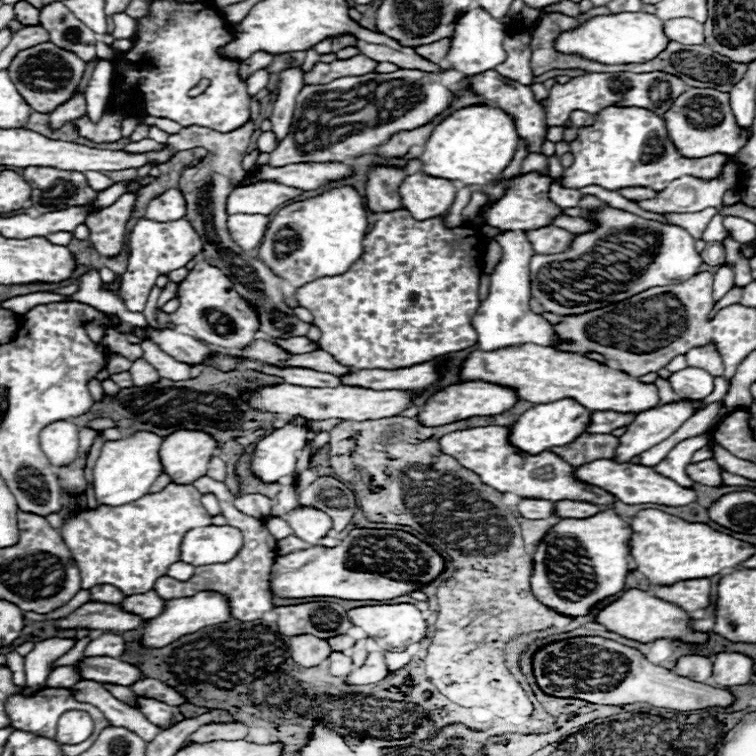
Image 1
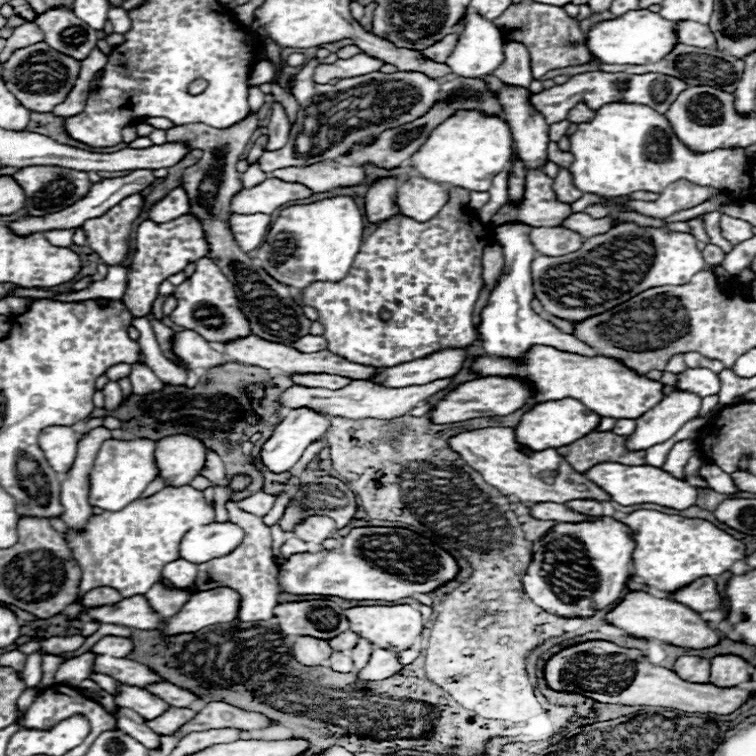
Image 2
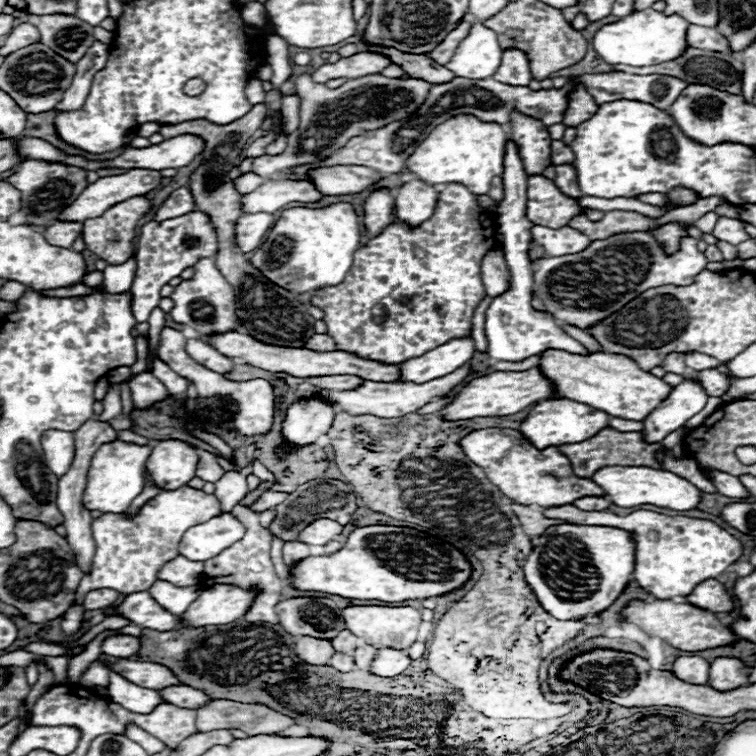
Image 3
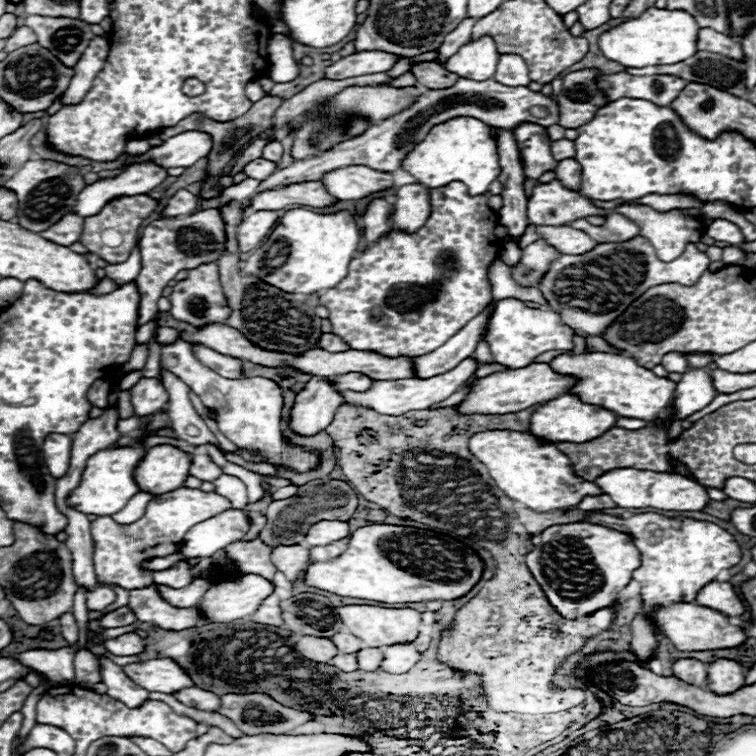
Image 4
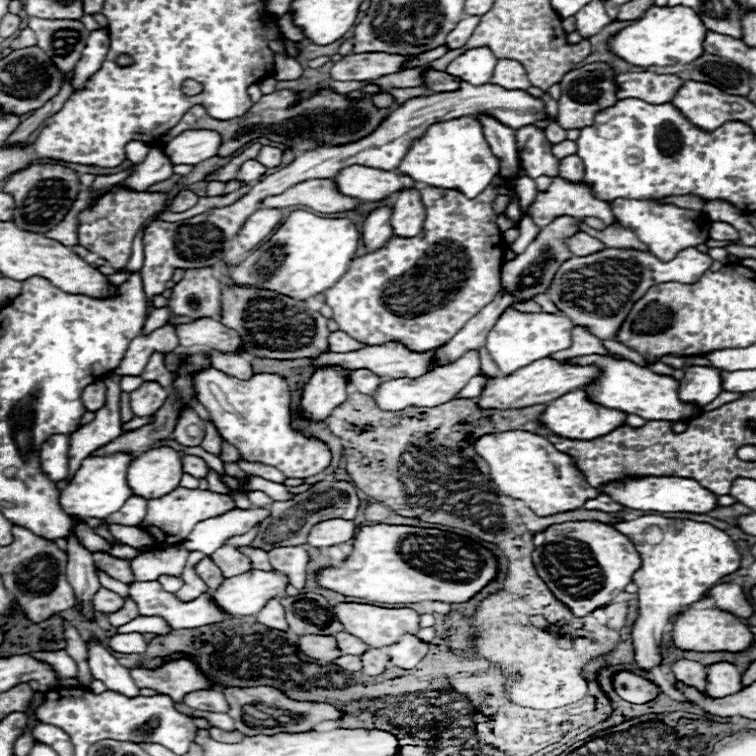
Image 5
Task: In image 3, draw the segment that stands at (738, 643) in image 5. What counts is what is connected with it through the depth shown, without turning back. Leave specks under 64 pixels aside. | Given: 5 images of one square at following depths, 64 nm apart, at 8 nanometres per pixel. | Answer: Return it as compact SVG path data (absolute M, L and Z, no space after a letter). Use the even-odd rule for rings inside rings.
M654 600L650 604L632 602L630 606L624 608L622 616L628 622L634 622L648 636L660 636L662 640L666 640L670 646L674 646L678 650L698 652L698 650L708 650L708 648L716 648L716 646L728 646L728 644L740 640L732 632L732 628L728 628L726 624L722 624L716 618L716 614L696 608L692 604L686 604L686 602L674 602L674 600Z

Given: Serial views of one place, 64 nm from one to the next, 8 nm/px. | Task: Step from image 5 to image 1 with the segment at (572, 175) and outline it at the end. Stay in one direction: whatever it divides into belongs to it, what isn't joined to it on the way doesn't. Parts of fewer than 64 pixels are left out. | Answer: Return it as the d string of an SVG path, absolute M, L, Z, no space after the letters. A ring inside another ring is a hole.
M554 182L550 186L550 196L552 202L558 204L560 208L572 208L582 200L582 192L576 188L564 188L560 182Z

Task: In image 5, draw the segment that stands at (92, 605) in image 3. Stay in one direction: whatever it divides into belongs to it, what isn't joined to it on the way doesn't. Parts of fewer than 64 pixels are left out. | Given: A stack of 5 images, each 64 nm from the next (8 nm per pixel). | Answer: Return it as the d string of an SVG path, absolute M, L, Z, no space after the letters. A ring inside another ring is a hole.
M100 588L94 598L92 598L92 604L98 612L104 612L104 614L112 614L112 612L118 612L122 606L124 606L124 598L118 596L116 592L112 590L106 590L106 588Z

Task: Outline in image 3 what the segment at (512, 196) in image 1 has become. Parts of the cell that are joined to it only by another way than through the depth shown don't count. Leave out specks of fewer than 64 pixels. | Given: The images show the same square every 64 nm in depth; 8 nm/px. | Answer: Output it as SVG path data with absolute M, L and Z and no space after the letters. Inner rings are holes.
M528 176L526 218L532 224L560 228L584 212L586 208L580 208L578 198L568 198L562 194L554 180L548 180L544 176Z

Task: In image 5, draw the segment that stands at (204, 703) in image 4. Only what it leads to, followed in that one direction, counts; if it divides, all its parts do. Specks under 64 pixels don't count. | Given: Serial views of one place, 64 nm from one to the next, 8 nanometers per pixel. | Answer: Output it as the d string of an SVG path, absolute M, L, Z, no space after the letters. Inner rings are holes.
M198 690L186 696L186 706L202 712L228 712L228 700L220 690Z

